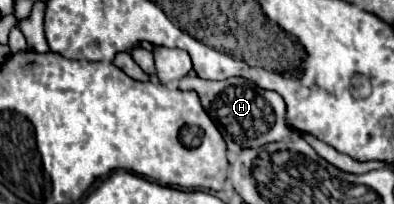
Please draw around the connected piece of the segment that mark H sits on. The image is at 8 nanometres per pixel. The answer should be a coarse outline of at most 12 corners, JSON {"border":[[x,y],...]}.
{"border":[[185,75],[229,151],[299,135],[279,93]]}

